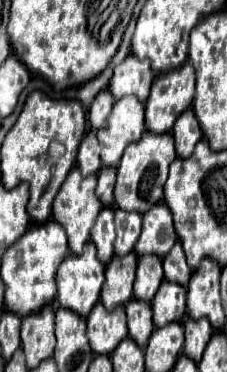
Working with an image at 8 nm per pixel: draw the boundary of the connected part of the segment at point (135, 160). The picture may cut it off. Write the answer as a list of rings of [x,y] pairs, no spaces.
[[[151,131],[143,133],[139,143],[131,143],[123,153],[123,159],[117,167],[117,185],[115,185],[115,205],[125,211],[143,213],[155,203],[163,201],[163,183],[167,181],[169,165],[175,161],[175,145],[171,133],[155,135]]]

